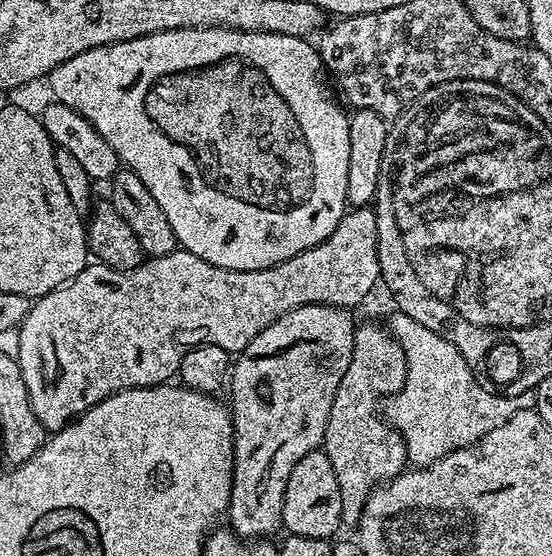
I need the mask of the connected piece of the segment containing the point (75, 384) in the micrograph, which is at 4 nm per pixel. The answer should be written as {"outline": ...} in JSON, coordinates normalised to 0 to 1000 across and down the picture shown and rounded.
{"outline":[[[672,372],[638,374],[621,385],[618,401],[611,401],[611,408],[603,415],[603,423],[596,423],[596,430],[574,437],[574,444],[560,444],[560,451],[545,451],[545,459],[531,459],[531,466],[516,466],[516,473],[502,473],[486,484],[429,487],[428,484],[393,480],[330,444],[321,444],[306,459],[261,468],[257,477],[250,477],[246,484],[232,491],[201,484],[194,477],[159,475],[158,482],[147,486],[132,504],[107,520],[98,520],[94,527],[85,527],[80,534],[69,536],[58,547],[42,583],[31,594],[31,604],[34,604],[31,647],[38,660],[38,674],[45,682],[45,696],[53,703],[53,725],[60,732],[60,746],[67,746],[67,754],[80,772],[87,775],[111,773],[120,764],[129,763],[130,755],[156,736],[165,736],[176,725],[183,725],[197,710],[217,707],[221,700],[261,700],[264,692],[292,692],[308,687],[321,671],[317,621],[332,621],[330,624],[384,621],[386,624],[400,624],[411,635],[429,638],[444,624],[451,624],[451,617],[458,617],[458,610],[466,610],[466,603],[473,603],[473,595],[480,595],[480,588],[487,588],[502,574],[509,574],[509,567],[554,549],[601,549],[612,556],[641,558],[643,549],[654,547],[678,523],[679,511],[685,514],[688,505],[683,394],[679,392],[678,374]]]}

